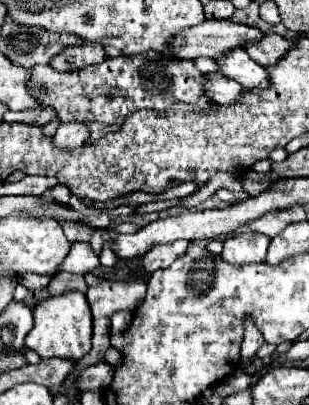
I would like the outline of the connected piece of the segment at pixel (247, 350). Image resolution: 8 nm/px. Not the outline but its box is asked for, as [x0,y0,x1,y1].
[240,324,264,358]

